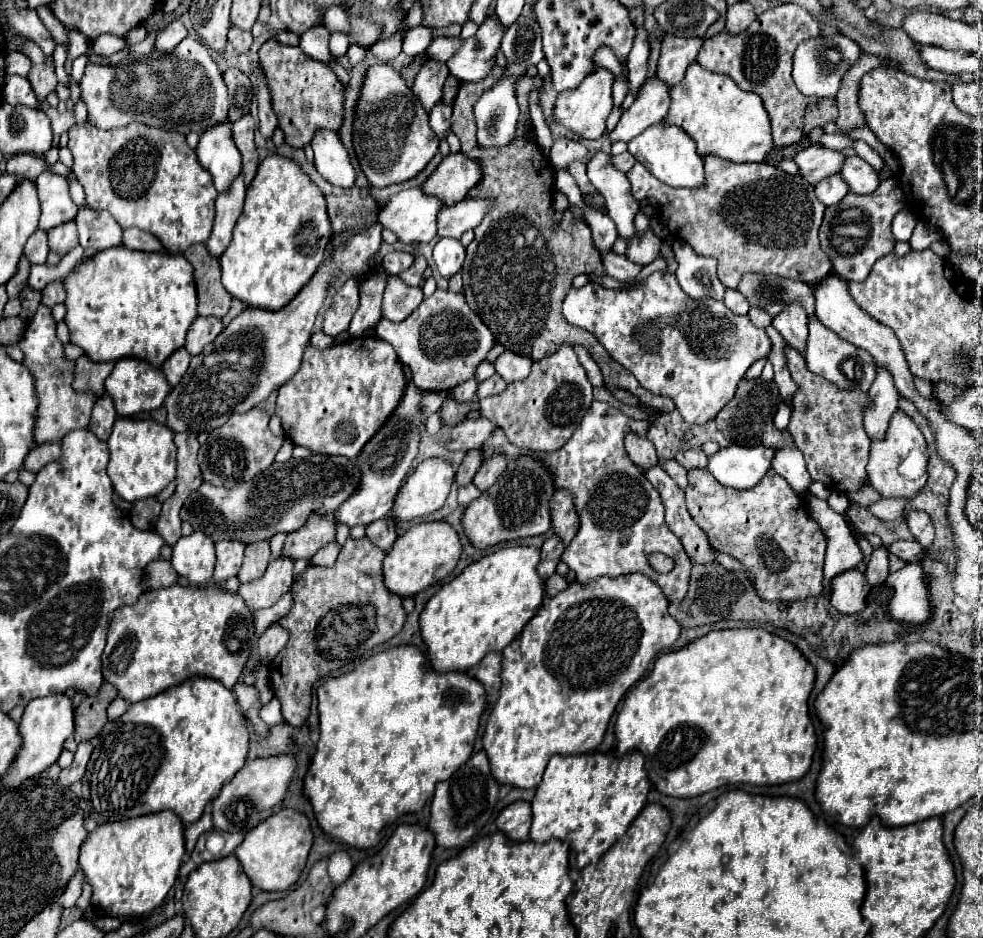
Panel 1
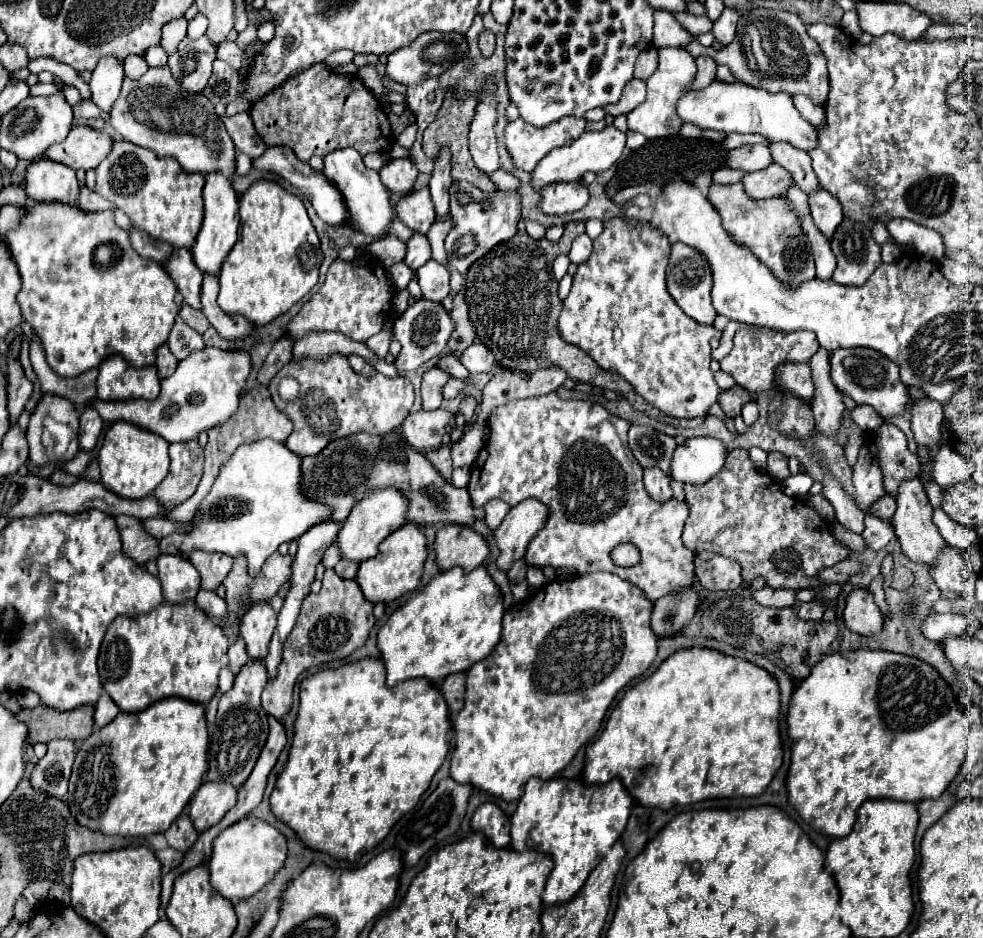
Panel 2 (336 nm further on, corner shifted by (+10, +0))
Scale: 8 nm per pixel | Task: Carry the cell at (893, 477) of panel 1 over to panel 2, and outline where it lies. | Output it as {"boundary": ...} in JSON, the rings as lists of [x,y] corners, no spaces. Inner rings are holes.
{"boundary":[[[911,479],[911,481],[901,483],[899,495],[897,495],[897,511],[893,515],[895,535],[901,541],[903,553],[911,561],[921,563],[921,565],[929,565],[929,567],[933,567],[937,563],[937,557],[941,555],[941,549],[947,547],[947,543],[941,537],[939,529],[931,521],[931,511],[933,509],[931,509],[929,497],[927,497],[927,493],[925,493],[925,489],[923,489],[923,485],[921,485],[919,479]]]}

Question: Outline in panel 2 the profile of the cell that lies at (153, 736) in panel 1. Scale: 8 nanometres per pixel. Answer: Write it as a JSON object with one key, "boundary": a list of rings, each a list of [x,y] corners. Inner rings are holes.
{"boundary":[[[169,697],[141,713],[119,713],[109,725],[95,731],[81,743],[65,801],[79,825],[105,835],[149,837],[165,833],[203,783],[203,775],[207,771],[207,749],[209,733],[205,707],[199,703]]]}

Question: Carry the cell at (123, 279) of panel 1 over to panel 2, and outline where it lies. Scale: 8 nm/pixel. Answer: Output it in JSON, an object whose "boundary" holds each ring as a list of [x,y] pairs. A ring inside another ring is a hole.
{"boundary":[[[33,205],[23,215],[21,225],[3,237],[3,243],[9,247],[21,275],[23,285],[17,295],[17,303],[23,311],[23,319],[27,319],[37,333],[45,349],[47,363],[55,373],[61,377],[77,377],[99,367],[105,357],[115,353],[123,355],[137,367],[155,363],[155,351],[167,341],[179,313],[179,305],[175,303],[177,287],[157,261],[143,259],[133,251],[129,233],[115,223],[113,211],[87,213],[77,205],[59,211],[59,205]],[[119,259],[125,259],[125,271],[109,271],[119,263]]]}

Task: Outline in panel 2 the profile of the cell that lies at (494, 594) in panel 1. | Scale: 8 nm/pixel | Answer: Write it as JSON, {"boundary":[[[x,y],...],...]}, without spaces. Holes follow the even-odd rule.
{"boundary":[[[483,565],[465,573],[461,567],[437,573],[417,595],[391,613],[377,633],[377,649],[387,669],[387,685],[425,677],[441,683],[451,673],[467,671],[485,659],[501,639],[503,599]]]}

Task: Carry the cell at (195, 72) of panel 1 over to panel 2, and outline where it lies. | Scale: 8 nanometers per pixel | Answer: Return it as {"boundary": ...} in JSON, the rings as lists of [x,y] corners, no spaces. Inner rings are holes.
{"boundary":[[[159,67],[159,69],[149,69],[141,79],[123,81],[123,89],[119,99],[115,101],[111,109],[111,125],[113,129],[127,141],[151,149],[157,157],[173,157],[181,163],[181,167],[187,173],[223,173],[227,179],[235,177],[235,167],[237,167],[237,157],[235,157],[235,145],[233,139],[229,137],[221,117],[215,113],[213,103],[203,95],[193,95],[187,91],[181,91],[179,83],[173,79],[169,67]]]}

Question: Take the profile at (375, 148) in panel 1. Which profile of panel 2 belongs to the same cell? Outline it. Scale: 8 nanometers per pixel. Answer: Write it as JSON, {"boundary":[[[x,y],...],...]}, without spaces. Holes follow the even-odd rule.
{"boundary":[[[393,159],[379,171],[379,175],[387,191],[405,195],[413,191],[419,171],[411,159]]]}

